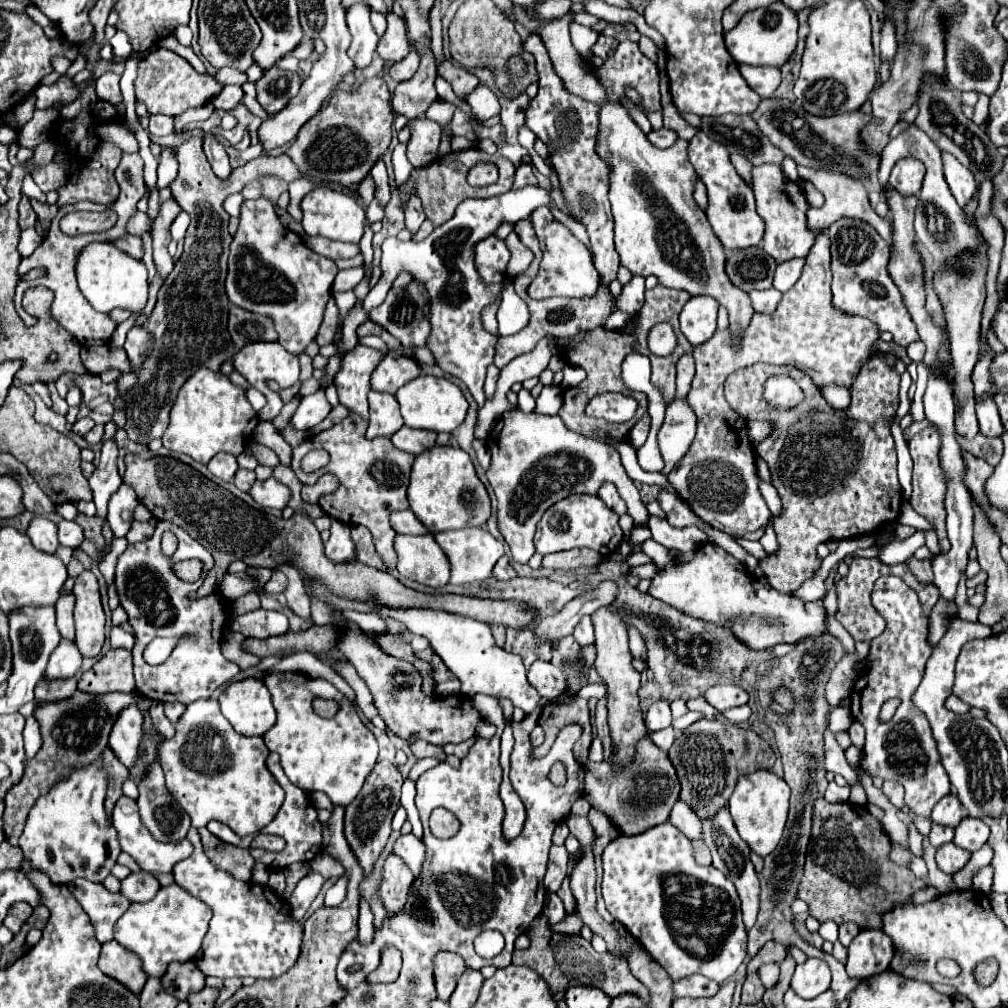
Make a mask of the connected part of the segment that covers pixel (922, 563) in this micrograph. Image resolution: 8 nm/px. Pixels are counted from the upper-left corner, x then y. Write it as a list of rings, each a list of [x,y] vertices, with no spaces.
[[[909,558],[907,560],[911,572],[921,580],[921,582],[931,582],[931,560],[917,560]]]

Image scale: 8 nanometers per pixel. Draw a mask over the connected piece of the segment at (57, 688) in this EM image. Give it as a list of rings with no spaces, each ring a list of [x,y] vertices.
[[[71,678],[67,682],[47,682],[41,680],[39,686],[35,688],[35,698],[39,702],[59,702],[59,700],[67,700],[75,694],[77,690],[77,680]]]

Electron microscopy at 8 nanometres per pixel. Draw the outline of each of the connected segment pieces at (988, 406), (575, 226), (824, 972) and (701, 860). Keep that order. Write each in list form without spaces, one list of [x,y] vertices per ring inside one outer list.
[[[987,392],[977,398],[975,410],[977,410],[977,420],[979,420],[981,434],[985,434],[985,436],[1001,436],[1003,434],[1003,424],[999,420],[997,406]]]
[[[551,204],[551,210],[553,210],[553,214],[555,214],[555,218],[559,220],[559,222],[563,222],[583,244],[589,249],[591,252],[591,246],[590,246],[590,241],[589,241],[589,236],[587,236],[587,230],[585,230],[585,226],[581,224],[581,222],[575,222],[575,220],[571,220],[571,218],[567,218],[567,216],[563,216],[553,204]]]
[[[809,958],[803,964],[797,964],[791,988],[801,998],[815,998],[825,992],[831,984],[831,972],[827,962]]]
[[[691,840],[693,842],[693,856],[695,856],[695,862],[697,864],[705,864],[705,866],[709,866],[711,864],[711,854],[709,854],[709,850],[707,850],[707,846],[703,846],[703,842],[701,840]]]

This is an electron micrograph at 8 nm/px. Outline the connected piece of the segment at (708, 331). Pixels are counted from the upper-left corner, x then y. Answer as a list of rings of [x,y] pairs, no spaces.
[[[693,296],[681,310],[679,322],[685,338],[699,346],[707,342],[717,328],[717,308],[719,304],[711,296]]]

